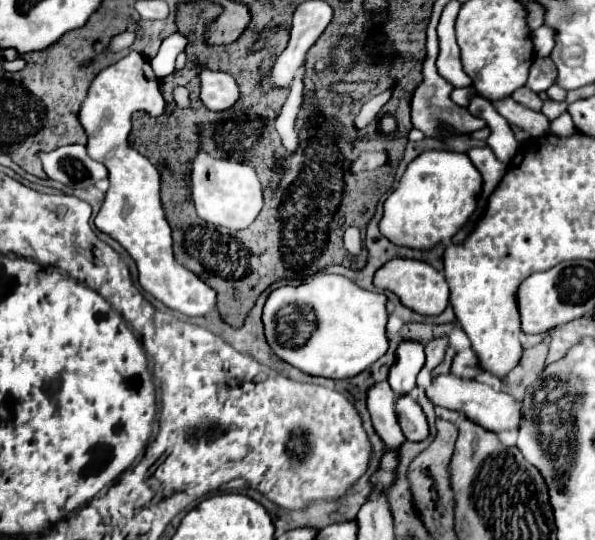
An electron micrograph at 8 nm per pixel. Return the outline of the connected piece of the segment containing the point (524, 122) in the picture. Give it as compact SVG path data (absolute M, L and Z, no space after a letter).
M513 98L499 100L493 106L509 122L517 142L527 142L529 138L541 138L541 136L549 134L547 116L527 110L525 106L517 106L517 102Z

